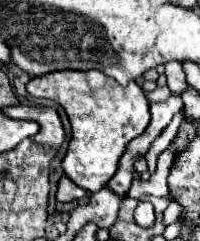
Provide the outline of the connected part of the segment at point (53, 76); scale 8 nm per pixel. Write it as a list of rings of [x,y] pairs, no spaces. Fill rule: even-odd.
[[[54,71],[32,77],[26,85],[32,97],[56,101],[68,115],[72,125],[72,139],[62,159],[62,169],[78,187],[88,193],[100,191],[116,173],[116,161],[124,153],[124,145],[138,137],[150,123],[150,105],[136,81],[126,87],[116,85],[110,77],[98,71]]]

